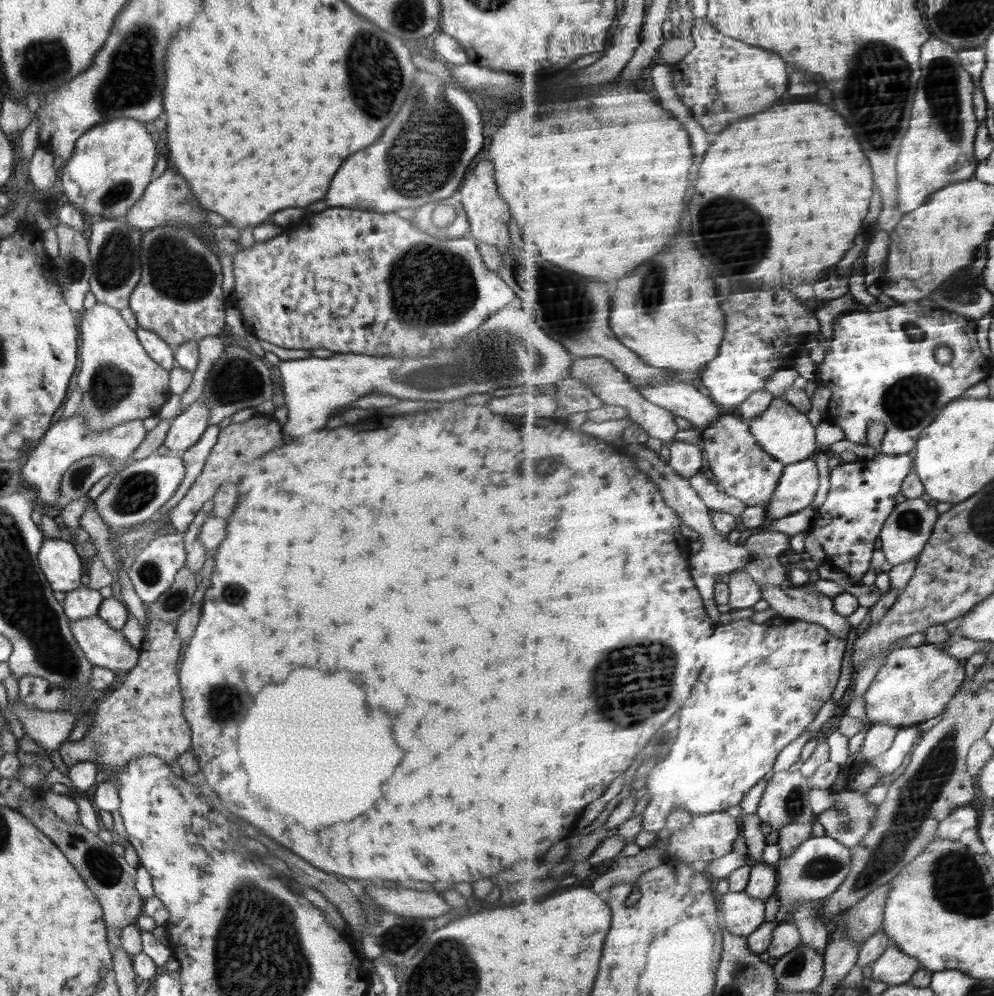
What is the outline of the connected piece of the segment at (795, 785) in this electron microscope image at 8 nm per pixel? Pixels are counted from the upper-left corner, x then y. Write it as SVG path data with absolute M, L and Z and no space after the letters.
M801 770L775 773L758 813L779 832L789 824L810 824L815 820L813 789Z

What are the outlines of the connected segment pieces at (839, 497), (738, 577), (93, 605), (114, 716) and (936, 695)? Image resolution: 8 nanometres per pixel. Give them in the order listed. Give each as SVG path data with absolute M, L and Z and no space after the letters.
M884 454L871 459L840 462L832 471L831 491L824 505L817 510L812 533L821 543L827 562L845 571L850 580L860 581L873 568L876 544L883 528L896 511L896 496L903 493L906 478L915 469L912 454Z
M743 570L731 575L729 588L730 606L734 609L752 608L764 598L760 583Z
M81 584L78 588L65 593L61 606L70 624L81 618L97 616L103 600L99 590Z
M150 618L147 630L139 648L137 665L131 668L120 688L113 689L106 700L100 702L95 712L88 732L77 741L64 741L60 745L60 756L66 766L74 766L79 761L93 761L100 769L110 775L115 775L132 759L144 755L156 755L171 768L174 760L181 754L191 750L191 728L183 715L183 700L179 683L180 658L182 654L182 640L177 633L177 621L164 622L157 618Z
M932 643L904 647L888 655L887 663L865 694L871 724L914 727L944 714L967 680L966 668L958 657Z

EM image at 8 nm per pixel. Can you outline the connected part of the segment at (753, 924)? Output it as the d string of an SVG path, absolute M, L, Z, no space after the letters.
M732 892L721 896L721 908L725 928L736 936L749 937L766 924L766 901L758 900L750 893Z

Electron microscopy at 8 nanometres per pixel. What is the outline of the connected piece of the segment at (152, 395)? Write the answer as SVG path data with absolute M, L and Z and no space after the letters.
M97 302L79 314L78 326L82 336L82 367L76 380L77 388L82 390L78 413L85 417L87 428L100 432L123 422L158 415L171 396L170 371L152 360L140 344L135 330L122 319L119 310Z

